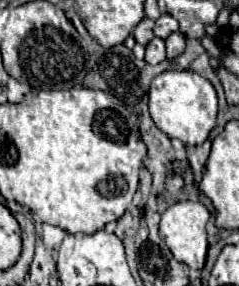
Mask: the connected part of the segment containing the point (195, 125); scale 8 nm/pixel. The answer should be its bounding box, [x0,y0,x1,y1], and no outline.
[149,71,217,145]

